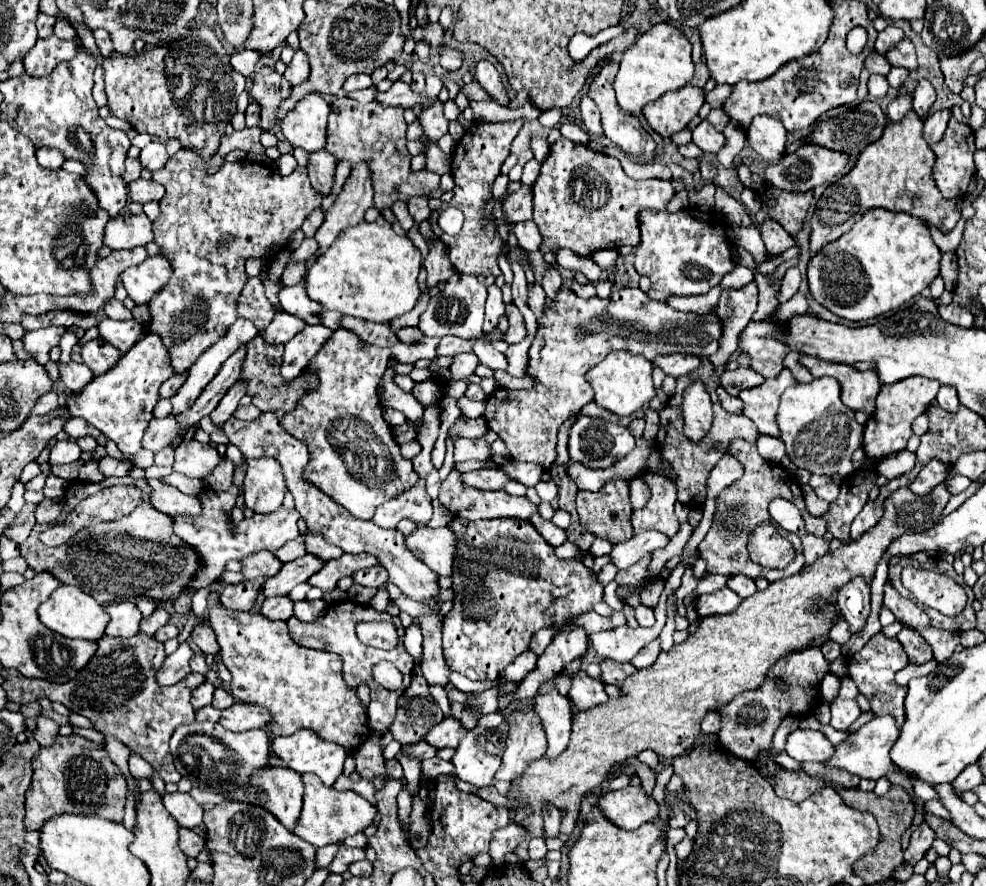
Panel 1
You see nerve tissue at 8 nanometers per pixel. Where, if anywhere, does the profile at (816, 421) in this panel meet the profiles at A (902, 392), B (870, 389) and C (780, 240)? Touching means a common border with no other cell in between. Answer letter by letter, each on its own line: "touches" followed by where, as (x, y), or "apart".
A: touches (862, 436)
B: touches (840, 390)
C: apart

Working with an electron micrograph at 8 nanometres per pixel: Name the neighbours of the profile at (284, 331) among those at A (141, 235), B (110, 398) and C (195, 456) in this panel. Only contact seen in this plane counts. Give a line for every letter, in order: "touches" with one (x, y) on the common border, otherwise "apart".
A: apart
B: apart
C: apart

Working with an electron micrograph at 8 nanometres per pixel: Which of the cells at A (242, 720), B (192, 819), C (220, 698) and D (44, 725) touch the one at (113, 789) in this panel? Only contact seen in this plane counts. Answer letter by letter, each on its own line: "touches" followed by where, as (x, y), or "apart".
A: apart
B: apart
C: apart
D: touches (52, 743)

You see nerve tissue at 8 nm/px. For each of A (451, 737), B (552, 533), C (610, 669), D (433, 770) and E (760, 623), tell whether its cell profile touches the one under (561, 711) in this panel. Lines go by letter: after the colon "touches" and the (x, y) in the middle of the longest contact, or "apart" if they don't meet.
A: apart
B: apart
C: apart
D: apart
E: touches (567, 742)

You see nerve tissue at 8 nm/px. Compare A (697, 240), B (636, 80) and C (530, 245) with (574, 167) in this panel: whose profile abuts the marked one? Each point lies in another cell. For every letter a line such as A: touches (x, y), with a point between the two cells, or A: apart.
A: touches (639, 221)
B: apart
C: touches (539, 231)

